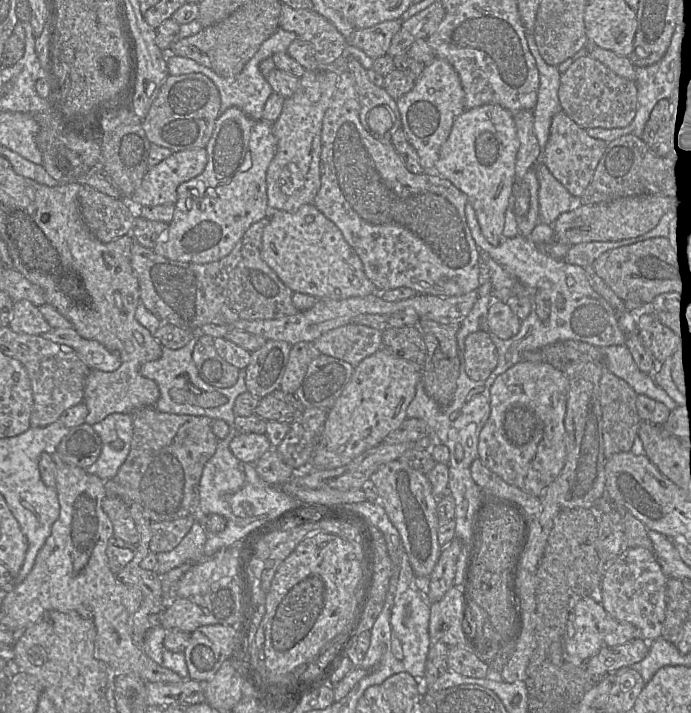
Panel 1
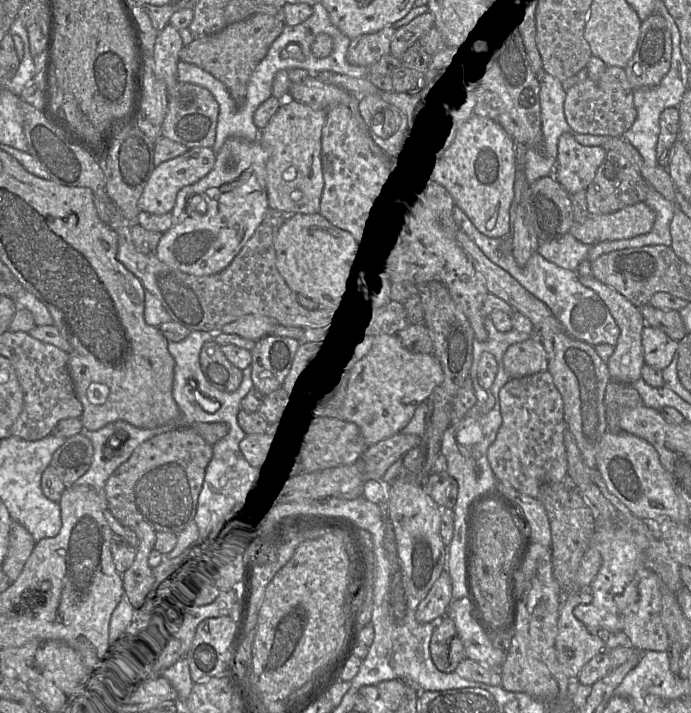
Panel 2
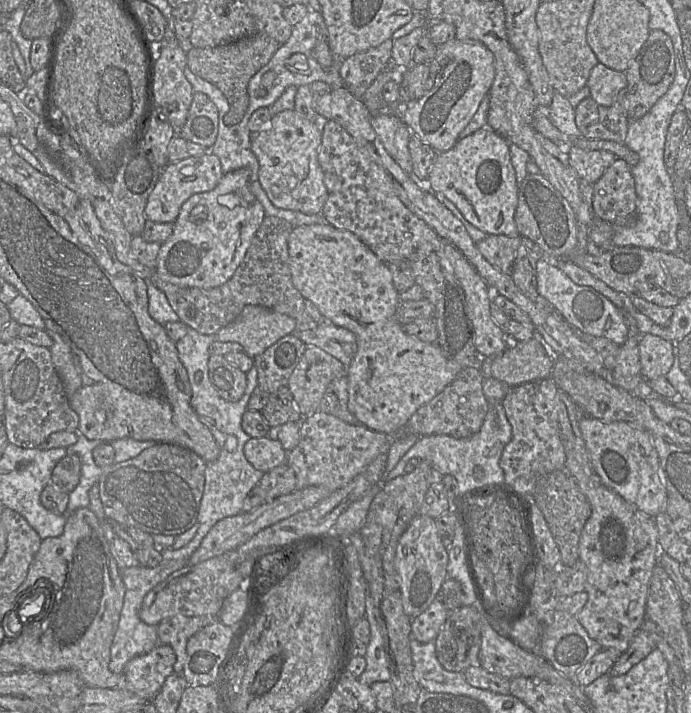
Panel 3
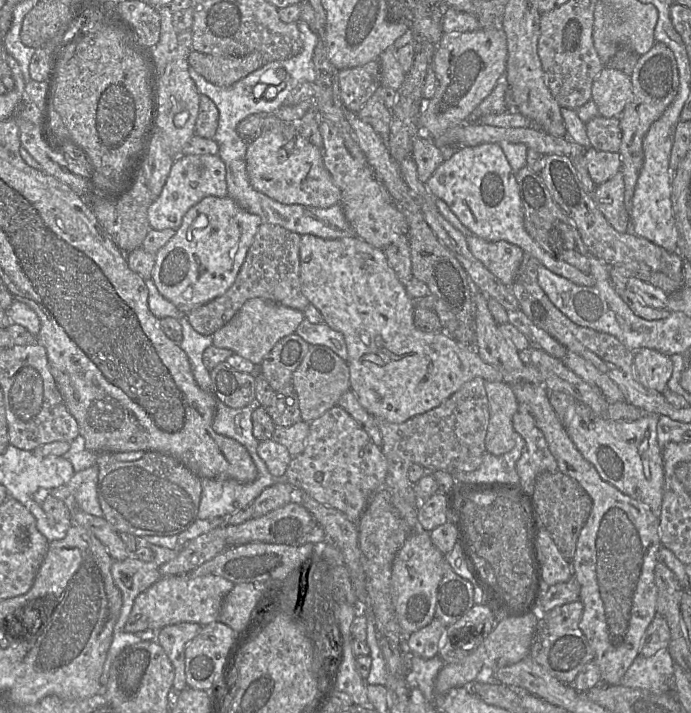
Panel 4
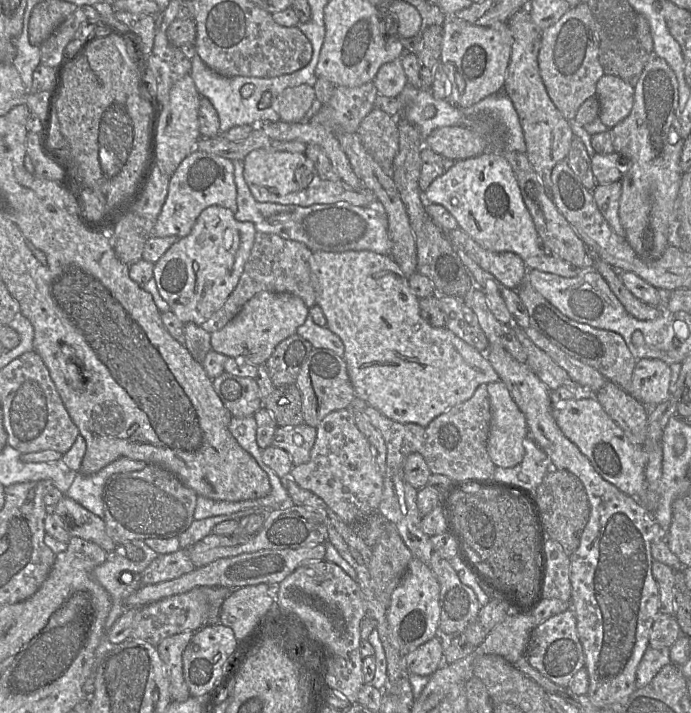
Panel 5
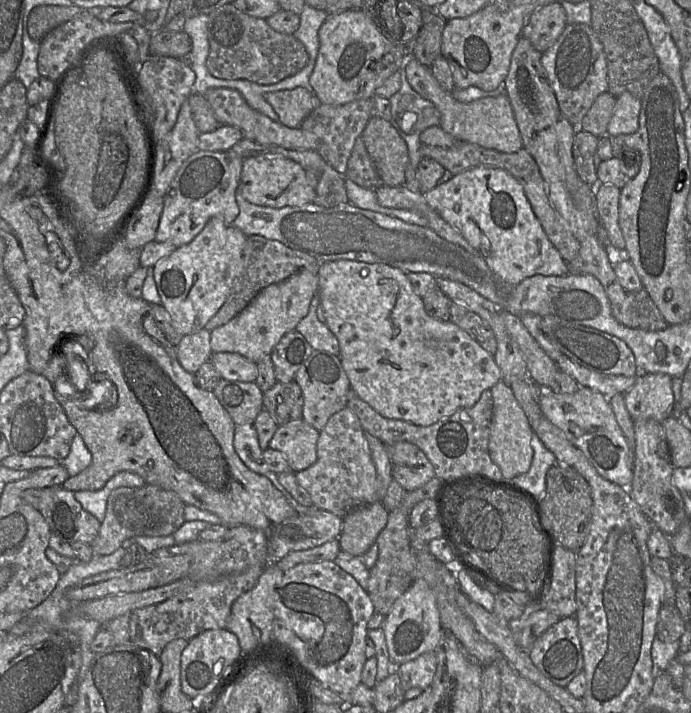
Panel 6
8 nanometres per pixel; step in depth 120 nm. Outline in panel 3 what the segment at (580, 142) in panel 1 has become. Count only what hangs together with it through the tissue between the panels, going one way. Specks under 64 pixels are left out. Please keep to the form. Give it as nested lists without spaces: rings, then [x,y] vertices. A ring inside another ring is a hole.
[[[571,146],[568,157],[580,180],[594,184],[617,157],[605,150],[583,150]]]

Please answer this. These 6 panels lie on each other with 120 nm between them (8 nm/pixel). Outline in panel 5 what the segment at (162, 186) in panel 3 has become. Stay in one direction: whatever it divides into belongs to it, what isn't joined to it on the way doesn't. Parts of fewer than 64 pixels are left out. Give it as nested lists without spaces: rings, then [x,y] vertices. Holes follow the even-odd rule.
[[[192,151],[186,156],[170,176],[168,193],[152,230],[156,237],[187,236],[202,210],[218,205],[237,211],[234,167],[231,160],[218,155]]]

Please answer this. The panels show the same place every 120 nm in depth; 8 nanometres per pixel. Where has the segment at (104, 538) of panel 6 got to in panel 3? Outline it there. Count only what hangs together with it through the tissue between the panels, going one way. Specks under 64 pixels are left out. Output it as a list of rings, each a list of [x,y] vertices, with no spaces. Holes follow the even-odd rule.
[[[101,443],[93,450],[94,461],[102,468],[98,485],[107,520],[151,535],[174,537],[197,522],[206,469],[206,461],[199,455],[179,445],[157,443],[121,463],[114,463],[114,457],[111,443]]]

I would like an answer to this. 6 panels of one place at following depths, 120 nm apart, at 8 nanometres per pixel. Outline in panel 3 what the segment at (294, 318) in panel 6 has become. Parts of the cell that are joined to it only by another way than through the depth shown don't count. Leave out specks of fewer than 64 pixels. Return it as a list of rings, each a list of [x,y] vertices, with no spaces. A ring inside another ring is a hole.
[[[247,305],[230,324],[215,335],[220,342],[236,342],[250,357],[263,353],[280,338],[295,333],[295,320],[259,305]]]

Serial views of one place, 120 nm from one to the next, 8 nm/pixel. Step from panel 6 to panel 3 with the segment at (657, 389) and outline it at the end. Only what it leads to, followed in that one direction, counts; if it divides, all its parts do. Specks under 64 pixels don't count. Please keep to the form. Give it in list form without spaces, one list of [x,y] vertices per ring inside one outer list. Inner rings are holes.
[[[644,334],[639,340],[641,375],[647,381],[666,376],[673,362],[674,344],[659,336]]]

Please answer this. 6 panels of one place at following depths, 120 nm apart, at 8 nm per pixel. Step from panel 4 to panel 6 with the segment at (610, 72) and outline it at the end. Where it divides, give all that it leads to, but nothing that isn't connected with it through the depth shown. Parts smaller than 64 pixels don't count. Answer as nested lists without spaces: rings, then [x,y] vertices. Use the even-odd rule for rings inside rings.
[[[623,92],[616,98],[613,116],[608,124],[610,137],[622,134],[633,134],[639,128],[641,100],[629,92]]]

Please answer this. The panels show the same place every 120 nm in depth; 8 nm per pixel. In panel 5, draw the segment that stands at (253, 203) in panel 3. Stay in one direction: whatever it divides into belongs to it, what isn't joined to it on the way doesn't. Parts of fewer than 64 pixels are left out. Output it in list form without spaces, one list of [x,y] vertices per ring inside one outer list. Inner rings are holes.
[[[211,205],[201,211],[191,232],[154,263],[153,279],[158,292],[182,323],[201,326],[223,306],[238,284],[256,232],[252,222],[237,221],[231,210]]]

